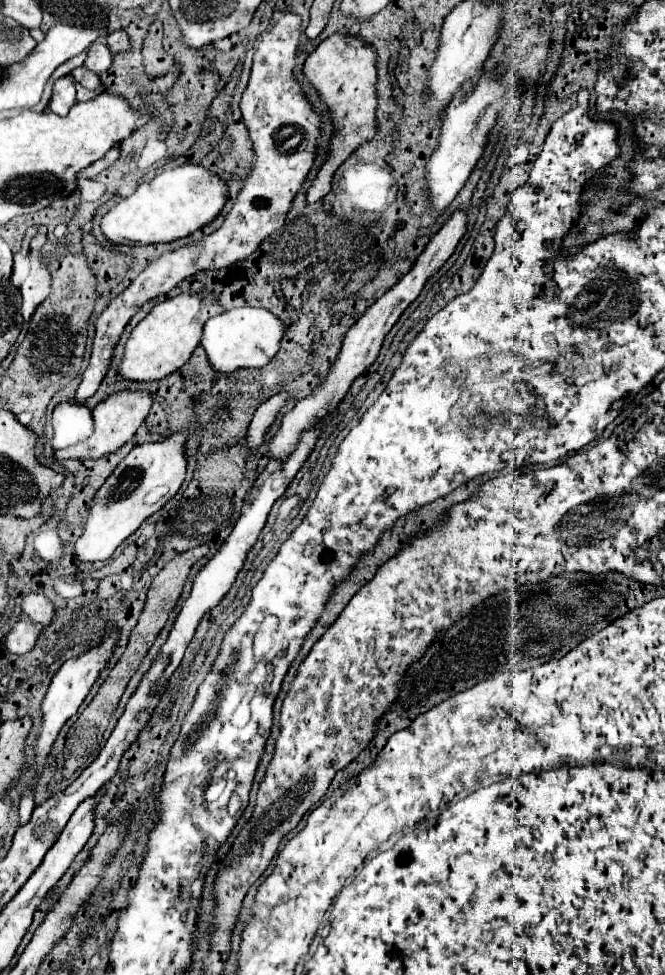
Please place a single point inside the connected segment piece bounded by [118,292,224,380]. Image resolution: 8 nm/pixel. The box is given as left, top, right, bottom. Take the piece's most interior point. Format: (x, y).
(164, 341)

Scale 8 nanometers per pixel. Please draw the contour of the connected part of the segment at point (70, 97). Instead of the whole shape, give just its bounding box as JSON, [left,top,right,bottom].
[48,76,76,116]

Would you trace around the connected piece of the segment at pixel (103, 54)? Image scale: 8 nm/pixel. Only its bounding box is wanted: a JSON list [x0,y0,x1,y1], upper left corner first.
[86,40,112,74]

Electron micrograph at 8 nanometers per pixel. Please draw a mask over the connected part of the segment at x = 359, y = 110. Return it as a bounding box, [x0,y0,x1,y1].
[304,32,378,202]

